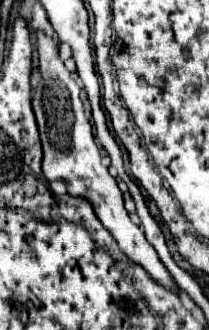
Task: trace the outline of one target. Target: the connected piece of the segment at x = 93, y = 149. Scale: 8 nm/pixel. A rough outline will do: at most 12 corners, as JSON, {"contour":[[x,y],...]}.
{"contour":[[38,38],[34,88],[48,182],[88,198],[120,250],[174,288],[130,220],[54,38]]}

